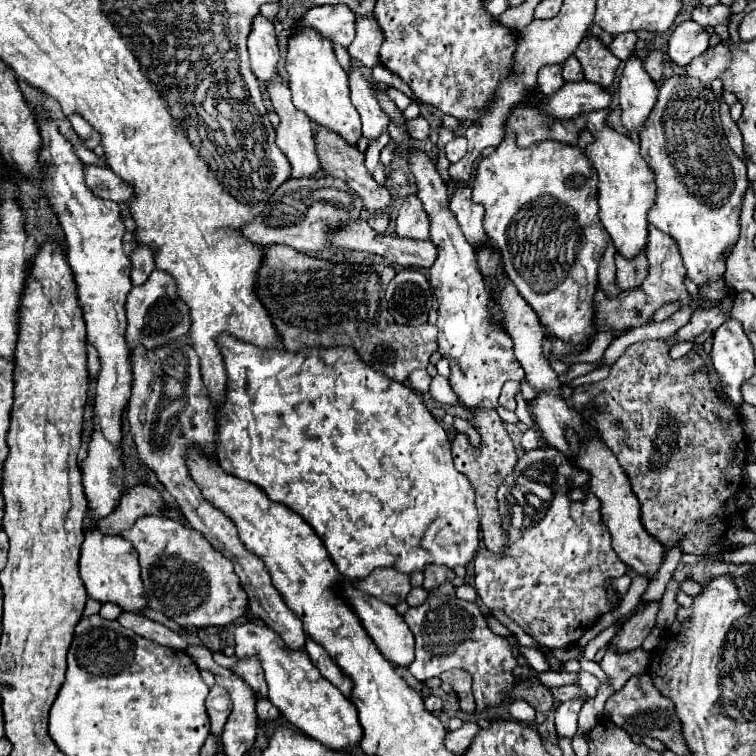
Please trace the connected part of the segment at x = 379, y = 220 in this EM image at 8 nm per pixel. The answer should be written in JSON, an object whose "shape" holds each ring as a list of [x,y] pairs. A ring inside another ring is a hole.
{"shape":[[[382,212],[382,214],[372,214],[368,218],[368,224],[376,230],[376,232],[384,232],[388,228],[388,222],[390,222],[390,214]]]}

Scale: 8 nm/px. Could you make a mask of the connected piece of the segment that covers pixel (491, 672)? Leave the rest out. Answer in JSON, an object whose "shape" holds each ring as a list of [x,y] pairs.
{"shape":[[[452,598],[438,606],[424,602],[422,606],[410,608],[404,614],[404,622],[410,626],[416,638],[416,660],[410,664],[410,672],[434,672],[436,676],[448,668],[464,668],[474,678],[474,696],[478,710],[486,710],[502,702],[514,684],[512,668],[516,666],[516,658],[512,656],[508,640],[496,636],[488,628],[484,614],[474,602],[460,598]]]}

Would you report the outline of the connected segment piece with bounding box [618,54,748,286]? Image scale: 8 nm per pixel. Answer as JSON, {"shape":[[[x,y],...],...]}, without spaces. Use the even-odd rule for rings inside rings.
{"shape":[[[636,54],[624,64],[618,98],[624,108],[624,126],[630,132],[642,128],[638,134],[640,156],[656,172],[658,194],[648,214],[650,224],[678,242],[686,272],[698,286],[722,278],[726,270],[722,254],[736,244],[740,234],[740,204],[748,178],[746,162],[728,146],[720,122],[720,98],[710,86],[692,76],[666,78],[658,94],[654,80]]]}

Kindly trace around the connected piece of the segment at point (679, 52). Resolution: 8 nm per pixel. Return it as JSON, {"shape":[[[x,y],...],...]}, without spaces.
{"shape":[[[690,20],[676,26],[668,44],[668,56],[672,58],[672,62],[686,66],[694,58],[704,54],[708,46],[710,46],[710,34],[706,32],[706,28]]]}

